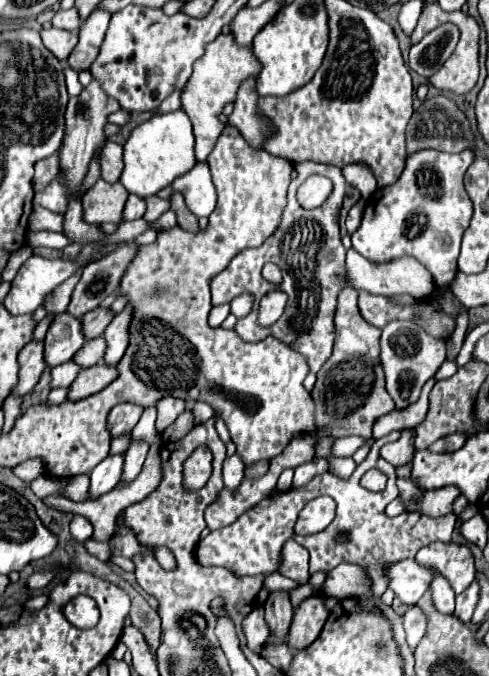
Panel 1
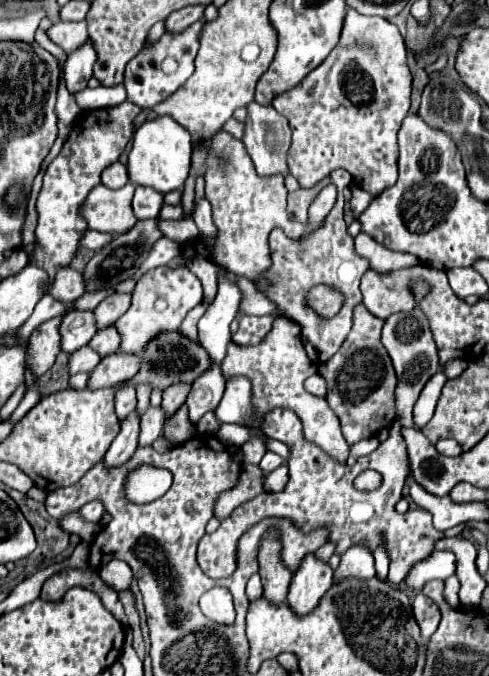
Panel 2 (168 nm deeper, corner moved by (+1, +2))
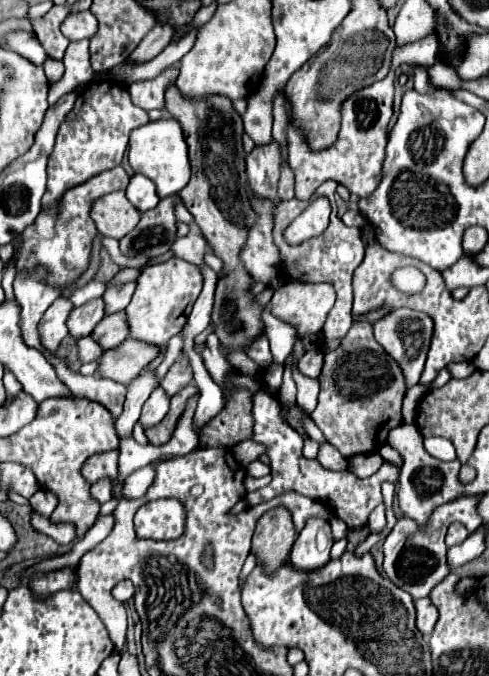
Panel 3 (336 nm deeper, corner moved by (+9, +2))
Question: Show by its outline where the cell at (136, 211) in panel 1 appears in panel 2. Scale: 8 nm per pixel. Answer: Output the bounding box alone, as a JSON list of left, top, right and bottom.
[133,187,163,219]

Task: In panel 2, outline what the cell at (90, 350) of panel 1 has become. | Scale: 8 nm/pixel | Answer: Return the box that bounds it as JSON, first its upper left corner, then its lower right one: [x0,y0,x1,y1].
[89,325,121,357]

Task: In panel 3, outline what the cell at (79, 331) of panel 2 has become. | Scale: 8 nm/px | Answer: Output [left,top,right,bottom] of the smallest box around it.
[67,299,105,339]

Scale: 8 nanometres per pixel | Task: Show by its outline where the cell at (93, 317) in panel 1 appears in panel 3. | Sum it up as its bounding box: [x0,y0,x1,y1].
[103,283,135,315]

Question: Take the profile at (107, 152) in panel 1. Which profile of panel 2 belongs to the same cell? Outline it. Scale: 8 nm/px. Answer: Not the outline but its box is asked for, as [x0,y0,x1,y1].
[101,163,129,189]

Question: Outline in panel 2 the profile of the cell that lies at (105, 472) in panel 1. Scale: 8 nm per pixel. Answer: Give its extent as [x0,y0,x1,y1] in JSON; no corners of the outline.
[105,411,139,467]

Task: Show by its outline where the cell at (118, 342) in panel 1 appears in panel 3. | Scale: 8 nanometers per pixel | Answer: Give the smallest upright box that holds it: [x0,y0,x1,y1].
[127,257,203,345]

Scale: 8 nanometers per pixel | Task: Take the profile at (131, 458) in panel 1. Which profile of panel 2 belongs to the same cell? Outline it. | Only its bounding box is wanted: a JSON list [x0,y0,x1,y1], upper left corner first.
[139,407,167,445]

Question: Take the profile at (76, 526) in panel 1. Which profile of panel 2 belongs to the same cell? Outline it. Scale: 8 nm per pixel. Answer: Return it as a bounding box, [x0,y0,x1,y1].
[81,501,103,523]

